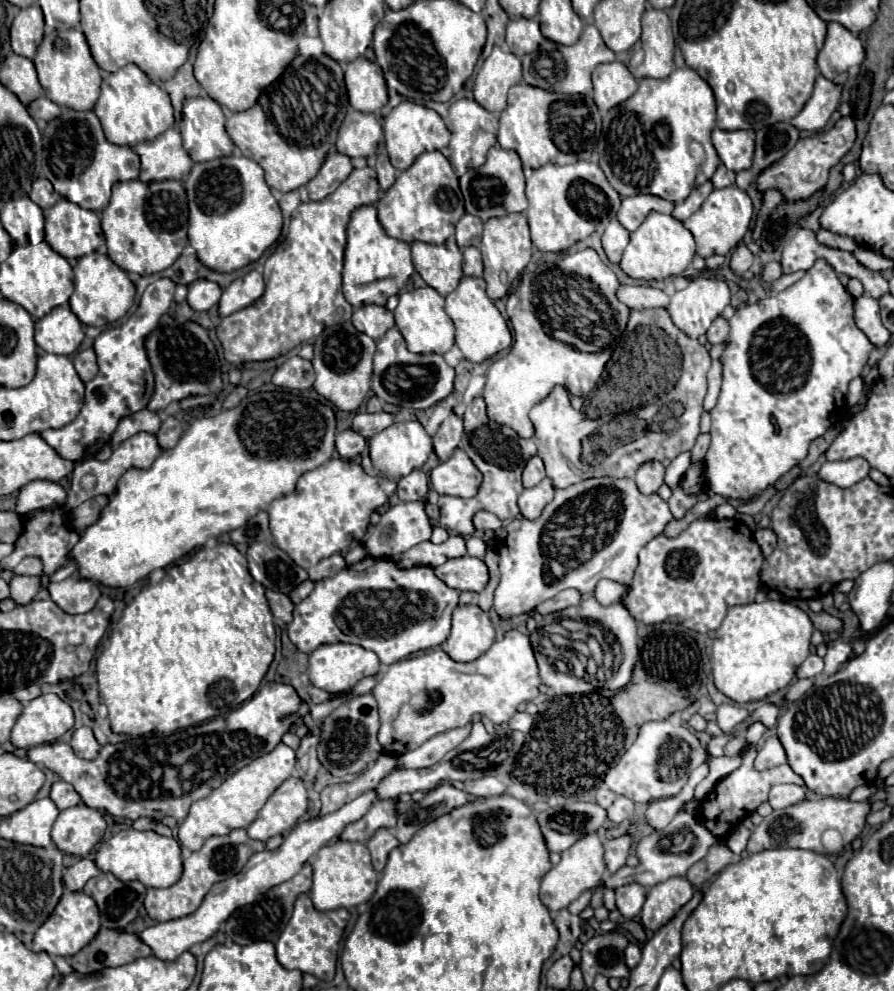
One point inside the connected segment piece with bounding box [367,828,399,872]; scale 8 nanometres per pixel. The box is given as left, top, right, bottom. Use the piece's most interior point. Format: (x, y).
(383, 842)

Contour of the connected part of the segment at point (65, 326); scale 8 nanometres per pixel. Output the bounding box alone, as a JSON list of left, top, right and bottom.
[35,304,83,356]

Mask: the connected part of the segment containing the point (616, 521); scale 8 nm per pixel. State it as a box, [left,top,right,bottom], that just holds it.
[495,478,673,620]

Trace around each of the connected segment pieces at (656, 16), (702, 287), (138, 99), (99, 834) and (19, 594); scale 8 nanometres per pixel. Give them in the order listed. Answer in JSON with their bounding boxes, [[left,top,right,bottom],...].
[[629,8,675,78],[669,278,731,338],[95,64,173,146],[51,804,105,858],[9,576,41,604]]

